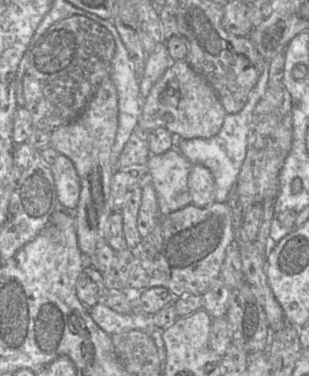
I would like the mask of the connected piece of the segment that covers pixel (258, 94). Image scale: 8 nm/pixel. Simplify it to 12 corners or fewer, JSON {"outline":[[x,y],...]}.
{"outline":[[268,62],[238,113],[208,139],[176,139],[192,164],[207,167],[216,202],[226,203],[247,153],[253,111],[269,82]]}

